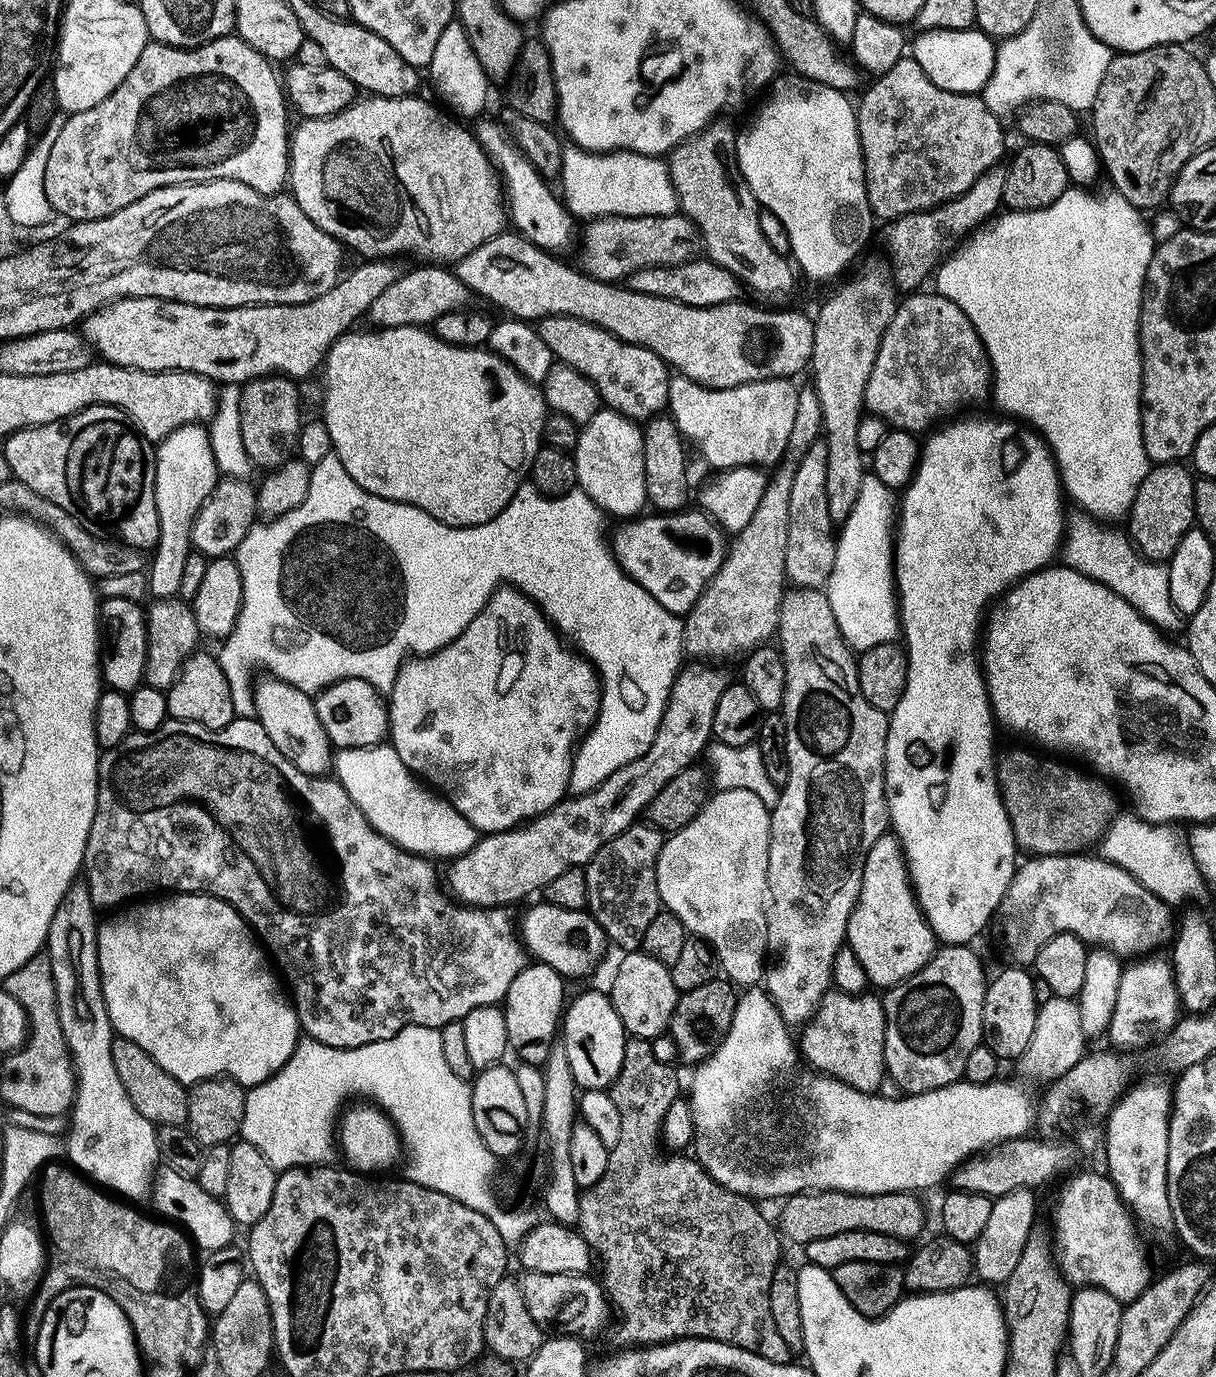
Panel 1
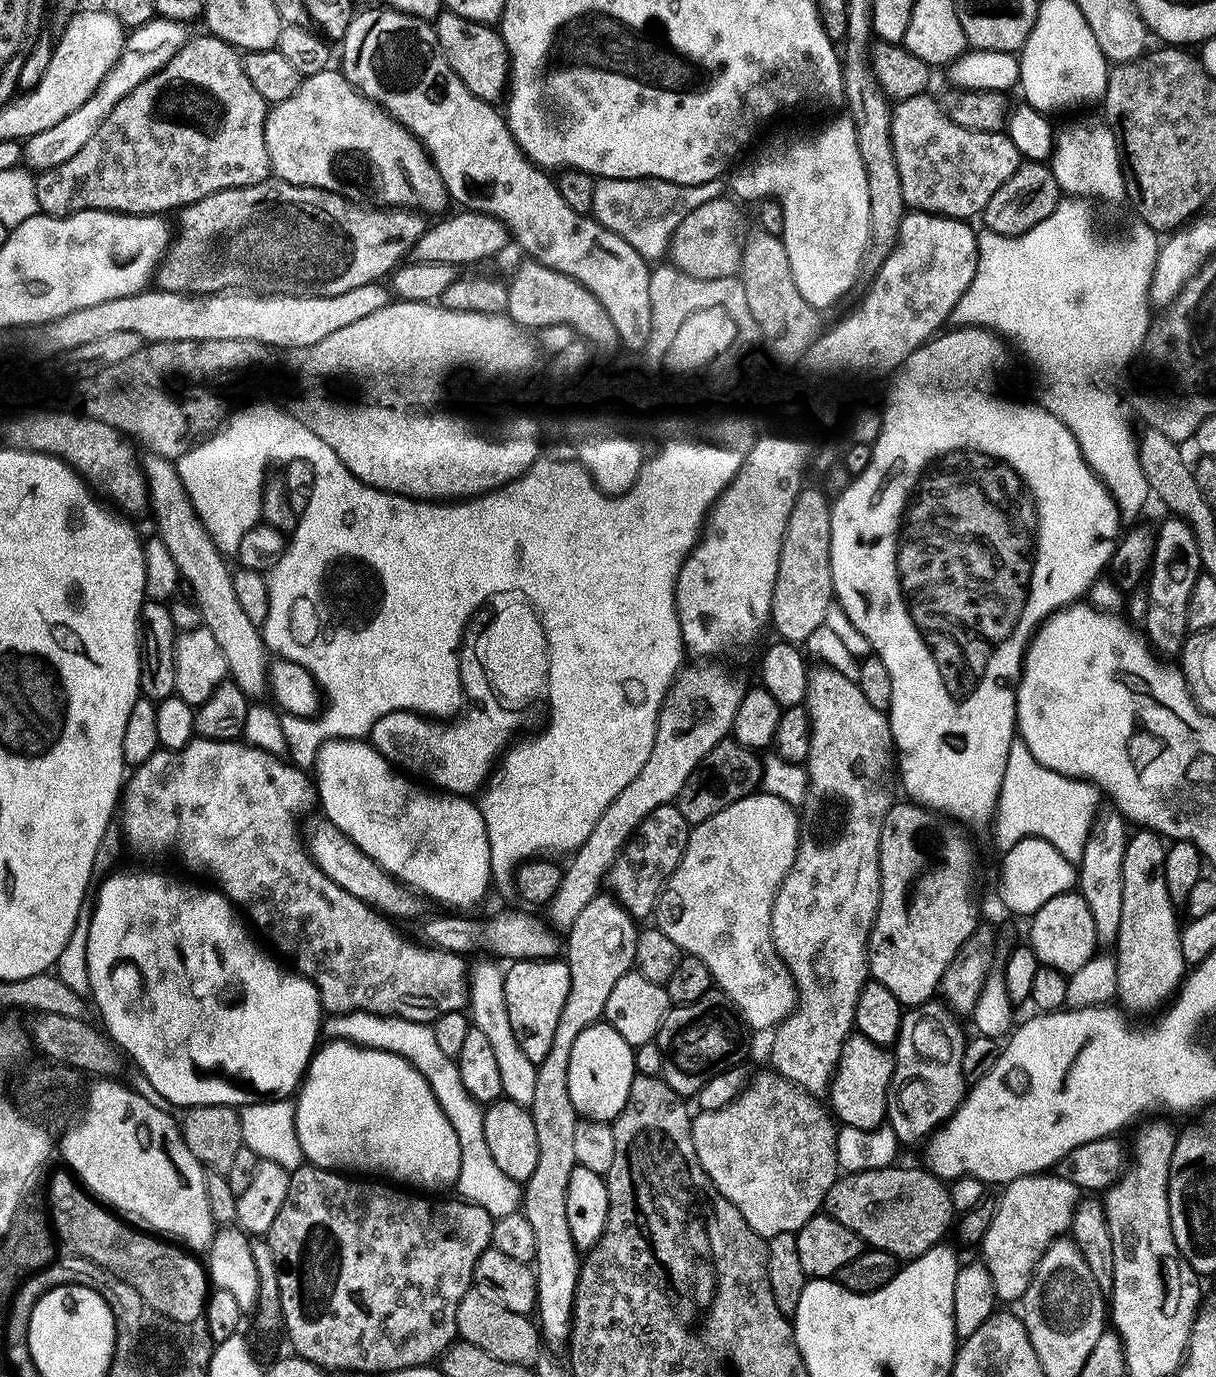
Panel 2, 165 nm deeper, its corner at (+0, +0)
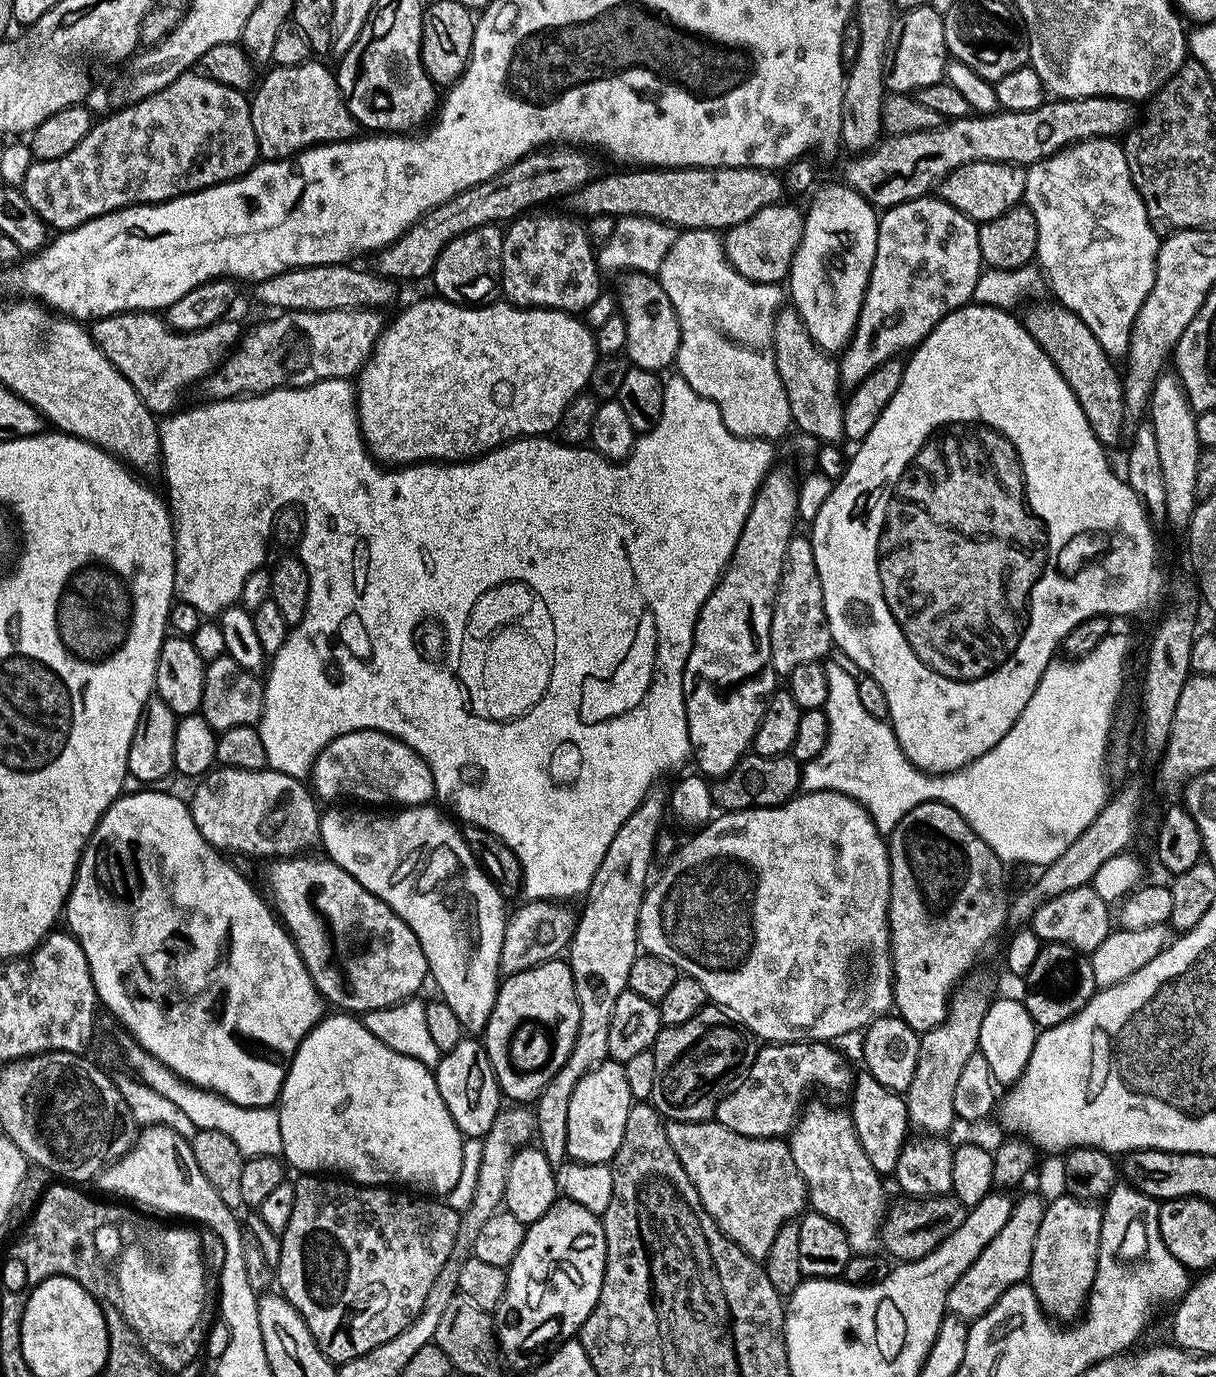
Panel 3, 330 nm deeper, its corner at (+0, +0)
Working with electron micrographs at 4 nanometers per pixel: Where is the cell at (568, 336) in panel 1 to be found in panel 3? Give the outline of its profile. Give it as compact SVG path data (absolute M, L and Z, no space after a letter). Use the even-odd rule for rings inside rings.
M534 214L525 215L523 218L516 218L511 221L510 227L504 232L504 253L502 254L502 274L500 275L500 283L502 285L502 292L511 303L521 308L557 308L559 312L570 312L573 314L584 314L588 308L591 307L595 300L599 298L602 285L600 285L600 278L602 272L597 267L597 261L594 259L594 247L588 240L588 232L583 223L578 222L571 215L568 216L530 216Z

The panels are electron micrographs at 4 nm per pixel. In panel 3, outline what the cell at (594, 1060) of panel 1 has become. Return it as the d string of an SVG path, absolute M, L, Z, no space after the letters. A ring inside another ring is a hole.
M608 1058L591 1068L570 1094L570 1118L566 1118L568 1156L581 1164L608 1164L622 1146L626 1114L633 1103L623 1063Z

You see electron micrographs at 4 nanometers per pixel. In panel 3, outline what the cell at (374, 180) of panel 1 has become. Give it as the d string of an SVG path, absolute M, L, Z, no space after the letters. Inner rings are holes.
M299 64L271 69L268 77L259 81L251 97L254 134L264 160L287 158L316 144L331 144L351 140L358 125L340 94L333 69L324 64Z

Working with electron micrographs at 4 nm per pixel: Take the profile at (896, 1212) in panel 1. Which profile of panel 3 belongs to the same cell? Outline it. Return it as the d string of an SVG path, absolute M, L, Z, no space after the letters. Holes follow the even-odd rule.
M937 1194L927 1198L904 1198L889 1207L880 1230L879 1243L893 1261L907 1262L930 1254L947 1236L952 1236L964 1224L966 1209L961 1200L951 1194Z

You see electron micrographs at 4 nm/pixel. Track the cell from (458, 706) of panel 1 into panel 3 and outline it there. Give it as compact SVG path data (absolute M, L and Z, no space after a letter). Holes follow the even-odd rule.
M367 728L366 730L358 730L350 734L342 734L334 740L334 742L324 747L320 752L320 756L316 759L316 765L312 767L310 773L310 788L313 793L321 801L332 800L335 796L340 796L343 792L356 792L356 796L360 800L365 800L365 805L368 806L384 806L380 804L392 804L396 806L411 806L413 804L426 804L429 803L436 796L436 783L432 781L432 767L430 767L422 756L417 754L413 748L410 747L405 740L400 739L399 736L393 736L391 732L381 732L378 728Z

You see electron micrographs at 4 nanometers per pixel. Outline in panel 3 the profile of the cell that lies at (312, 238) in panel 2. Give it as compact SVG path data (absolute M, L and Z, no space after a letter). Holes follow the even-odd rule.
M572 150L565 164L555 164L556 160L552 156L536 156L540 154L529 154L523 160L519 160L516 164L509 164L504 171L499 172L497 176L492 176L486 182L476 184L472 188L468 188L465 192L460 192L454 198L450 198L446 202L442 202L437 208L432 208L424 213L411 228L405 230L397 240L393 241L387 247L379 249L375 267L379 269L383 275L389 278L401 278L400 276L424 276L427 277L431 273L432 268L436 264L438 254L442 254L442 250L454 238L458 238L464 232L469 232L475 228L481 228L484 224L496 224L505 220L510 222L516 217L530 208L534 204L540 204L543 200L552 200L555 196L571 193L573 190L580 188L589 180L593 179L592 164L583 156L583 151Z

